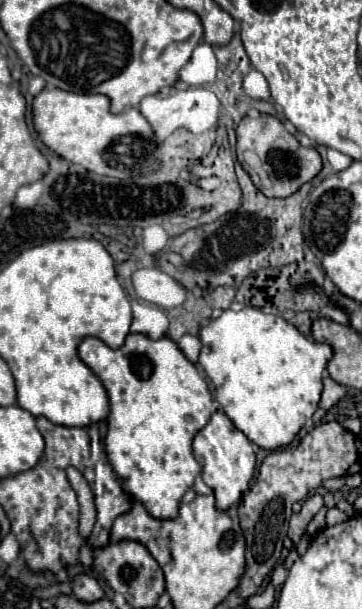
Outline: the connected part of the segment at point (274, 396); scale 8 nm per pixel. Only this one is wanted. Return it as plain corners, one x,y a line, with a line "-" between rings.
250,306
242,308
240,312
224,310
222,316
210,320
200,330
200,342
202,350
198,364
212,380
216,388
216,400
224,408
226,416
234,422
234,426
262,450
272,452
276,448
288,446
306,424
306,418
310,418
318,408
322,392
322,372
332,356
332,348
328,344
308,340
282,316
262,314
258,308

